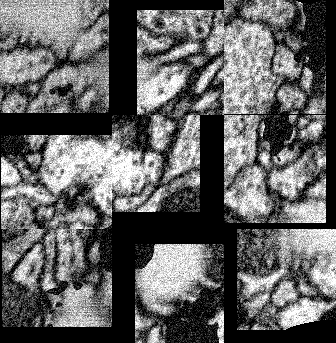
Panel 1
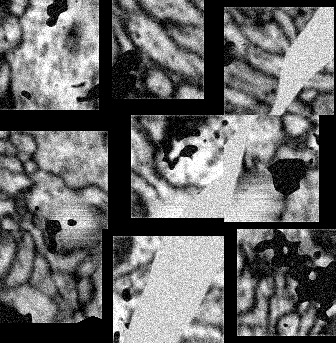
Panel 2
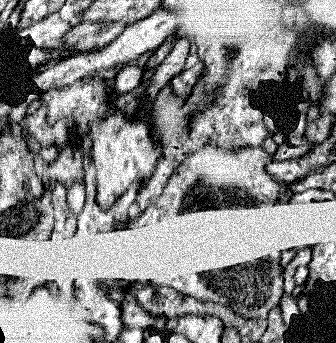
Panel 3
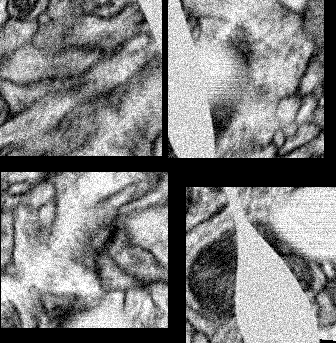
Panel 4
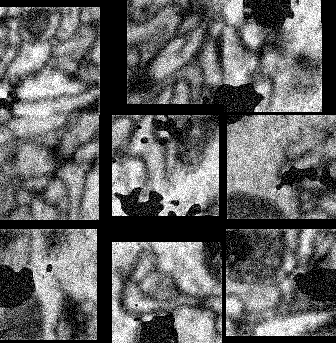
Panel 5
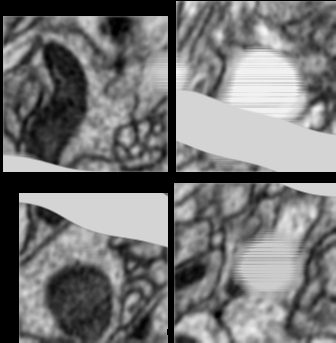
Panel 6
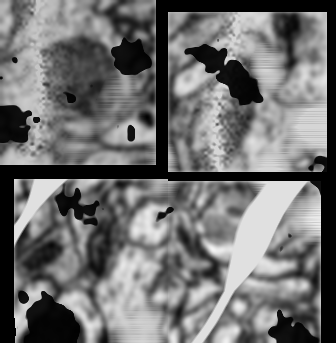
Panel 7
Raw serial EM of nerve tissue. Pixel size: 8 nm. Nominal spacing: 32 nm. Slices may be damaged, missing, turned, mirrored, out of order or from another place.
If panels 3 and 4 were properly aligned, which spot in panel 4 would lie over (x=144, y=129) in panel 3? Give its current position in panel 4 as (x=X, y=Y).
(x=128, y=150)

